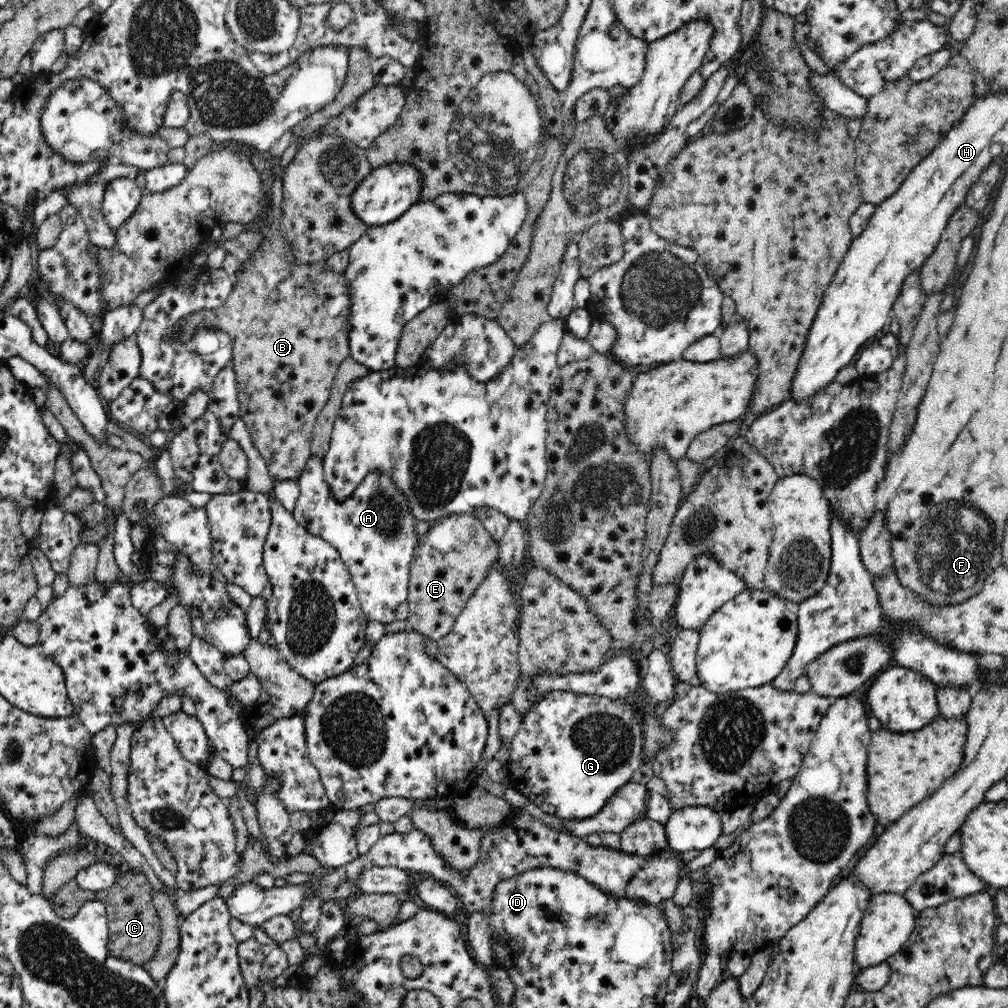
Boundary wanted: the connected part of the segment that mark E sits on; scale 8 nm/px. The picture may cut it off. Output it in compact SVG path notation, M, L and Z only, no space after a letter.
M454 513L431 522L429 529L421 534L411 560L408 629L432 641L446 638L492 562L499 560L498 553L499 545L482 521L470 513Z

